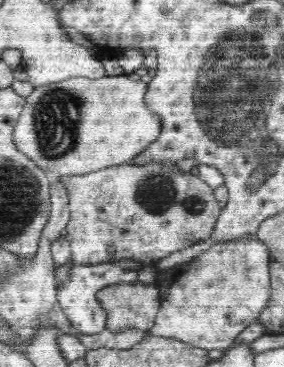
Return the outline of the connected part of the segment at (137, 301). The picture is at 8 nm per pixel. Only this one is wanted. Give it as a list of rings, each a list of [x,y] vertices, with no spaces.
[[[142,280],[137,283],[117,283],[103,287],[97,293],[97,300],[103,309],[107,310],[107,325],[111,331],[118,331],[121,329],[135,328],[139,331],[150,330],[155,323],[157,311],[160,307],[159,292],[155,285],[145,285]]]

